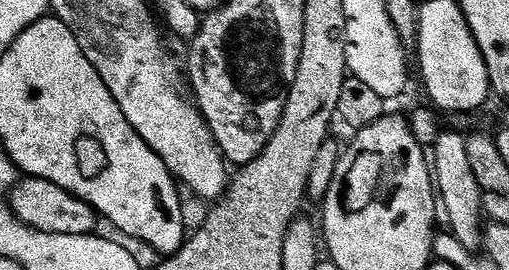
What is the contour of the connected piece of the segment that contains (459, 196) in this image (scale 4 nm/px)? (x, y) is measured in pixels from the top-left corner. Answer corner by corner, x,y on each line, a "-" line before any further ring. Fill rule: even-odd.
437,132
435,141
430,146
430,172
434,182
435,192
438,194
438,205
442,210
442,217
448,220
447,228
462,243
465,251
476,251
482,245
482,206
480,203
481,188
478,179
474,179
474,171
470,168
470,161
466,159
465,136
460,133

